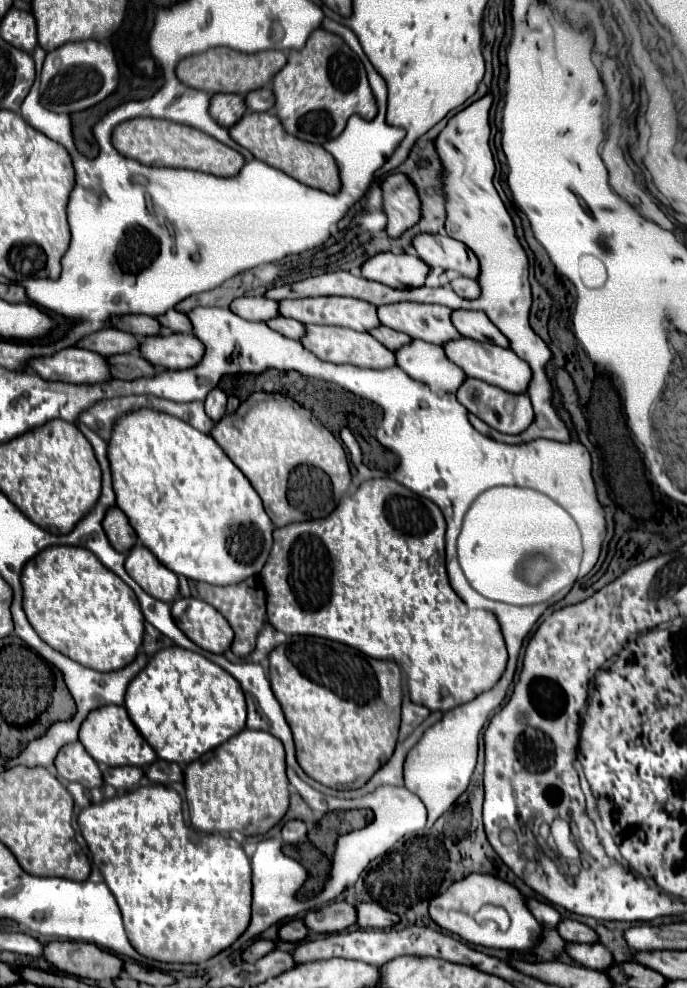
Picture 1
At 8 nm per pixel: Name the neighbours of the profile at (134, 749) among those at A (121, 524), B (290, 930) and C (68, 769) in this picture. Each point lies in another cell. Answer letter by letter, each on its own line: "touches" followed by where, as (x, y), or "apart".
A: apart
B: apart
C: touches (88, 753)

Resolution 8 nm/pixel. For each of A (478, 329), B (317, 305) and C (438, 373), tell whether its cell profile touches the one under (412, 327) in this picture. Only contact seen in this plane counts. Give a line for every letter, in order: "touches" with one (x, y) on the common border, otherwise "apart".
A: touches (453, 326)
B: touches (377, 316)
C: touches (427, 341)

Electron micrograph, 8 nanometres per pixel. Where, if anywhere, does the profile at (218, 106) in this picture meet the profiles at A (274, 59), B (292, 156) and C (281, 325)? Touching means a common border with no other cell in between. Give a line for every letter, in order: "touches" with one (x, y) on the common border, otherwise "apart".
A: touches (228, 92)
B: touches (237, 120)
C: apart

